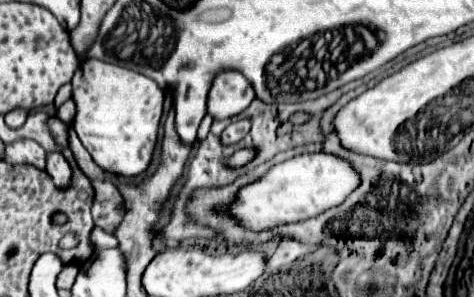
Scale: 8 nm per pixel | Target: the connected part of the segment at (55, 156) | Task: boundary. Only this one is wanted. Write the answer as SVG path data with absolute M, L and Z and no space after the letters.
M48 153L48 159L46 159L46 173L52 177L54 185L64 189L68 185L72 185L72 167L70 163L64 159L64 155L60 153Z

